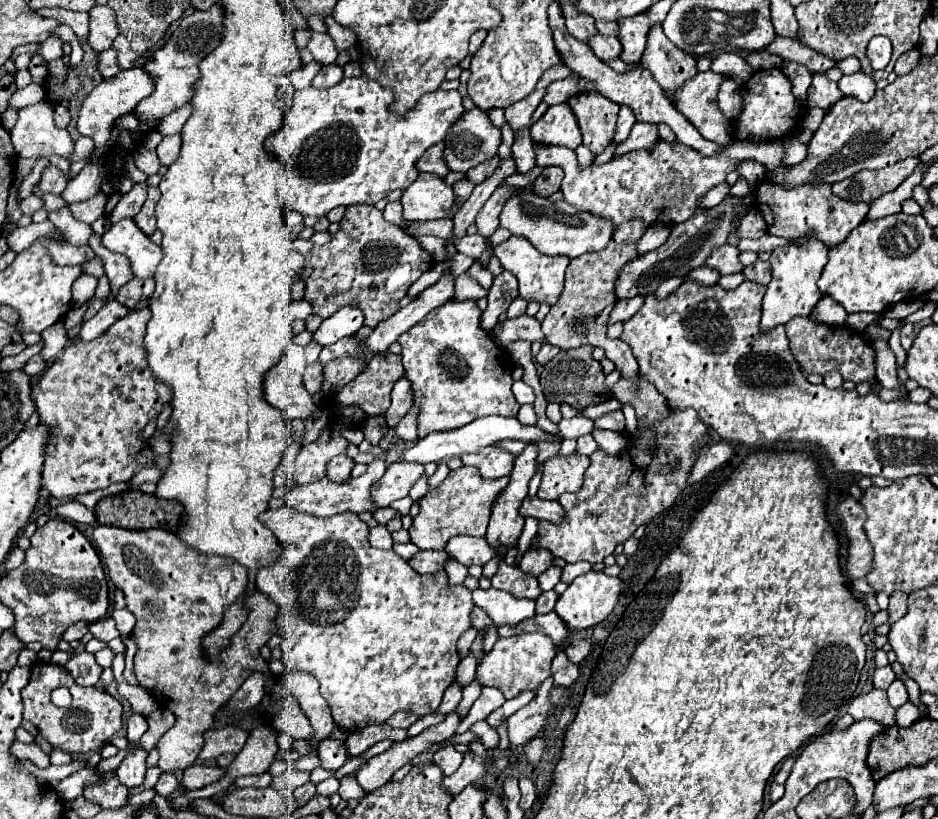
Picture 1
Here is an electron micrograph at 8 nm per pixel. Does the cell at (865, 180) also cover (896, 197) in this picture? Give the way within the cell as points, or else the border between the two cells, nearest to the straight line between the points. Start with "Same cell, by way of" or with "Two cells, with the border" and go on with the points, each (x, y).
Two cells, with the border (869, 204), (878, 199), (878, 197), (895, 191), (916, 170), (916, 167), (922, 164)

